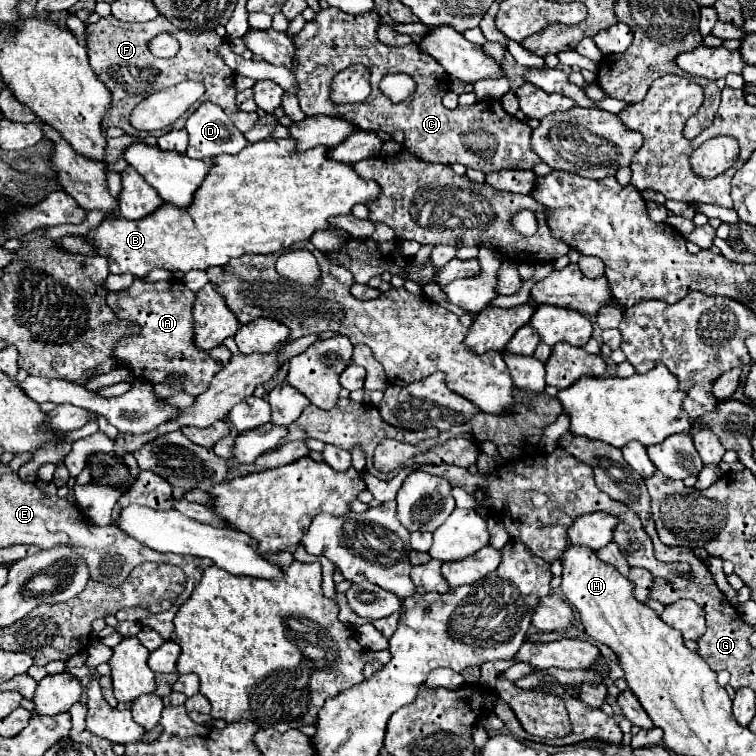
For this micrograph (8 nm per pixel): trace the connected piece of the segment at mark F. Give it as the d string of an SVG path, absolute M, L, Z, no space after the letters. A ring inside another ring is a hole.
M161 14L155 20L145 22L145 24L125 24L125 22L115 20L113 16L107 16L107 18L101 18L95 24L85 26L85 36L87 36L89 62L91 62L97 78L111 92L111 110L109 110L109 114L105 114L105 122L101 122L103 130L107 130L109 126L119 126L129 134L137 134L137 130L129 124L129 114L131 114L133 106L137 102L141 102L145 96L149 96L149 94L153 94L153 92L157 92L161 88L179 84L183 80L197 80L197 82L205 84L205 94L201 96L201 100L197 104L193 104L191 110L195 110L201 102L213 102L213 104L217 104L217 106L221 106L225 110L225 114L231 118L231 122L241 132L247 132L259 120L257 114L243 112L243 110L237 108L237 104L235 104L235 94L237 94L235 74L215 54L215 46L219 46L223 42L223 38L217 36L215 32L211 32L211 30L201 32L201 34L189 34L185 30L175 28ZM161 32L173 34L181 44L179 54L175 58L171 58L171 60L157 58L147 48L147 40L151 40L153 36L157 36Z

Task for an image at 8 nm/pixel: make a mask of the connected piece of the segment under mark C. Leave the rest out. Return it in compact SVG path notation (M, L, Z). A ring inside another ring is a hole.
M329 6L327 10L321 10L319 14L315 14L315 18L311 22L305 22L303 30L299 34L295 34L293 38L293 46L297 48L297 72L293 72L295 82L297 82L297 98L299 98L299 106L307 116L337 116L343 120L349 120L349 124L361 128L361 130L385 130L389 134L393 134L393 130L403 130L405 132L405 146L411 154L415 154L417 158L425 160L425 162L435 162L435 164L463 164L465 168L473 168L473 170L481 170L481 172L495 172L495 170L503 170L503 168L513 168L513 170L531 170L537 162L541 162L537 158L537 154L531 150L531 128L523 122L519 122L515 116L507 114L501 106L499 100L483 100L477 102L473 106L459 106L455 110L447 110L441 104L443 94L449 91L449 77L447 72L437 64L437 60L433 60L429 54L423 54L415 42L411 42L409 46L385 46L377 40L375 32L377 32L377 24L379 24L379 16L375 12L365 12L365 16L349 16L347 12L341 12L339 8ZM349 64L365 64L371 70L371 94L363 104L347 104L347 106L335 106L329 100L329 92L331 92L331 82L333 76L343 70ZM391 72L405 72L409 76L413 76L413 80L417 82L417 90L401 104L391 104L389 98L385 98L379 90L379 82L383 76L391 74Z

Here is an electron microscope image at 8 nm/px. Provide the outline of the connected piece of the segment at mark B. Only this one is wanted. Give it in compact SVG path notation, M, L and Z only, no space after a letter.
M261 140L247 144L235 156L221 154L211 160L213 168L193 194L193 204L189 204L189 208L173 208L173 204L163 202L153 216L141 220L125 220L123 216L105 218L87 234L87 240L99 256L107 258L109 274L129 272L135 278L147 276L153 268L165 268L169 272L207 270L209 266L223 266L231 258L243 254L273 254L285 250L299 240L309 240L315 230L327 228L329 216L349 214L355 204L365 204L381 192L375 182L359 178L349 164L329 160L327 152L329 148L297 152L295 140Z

